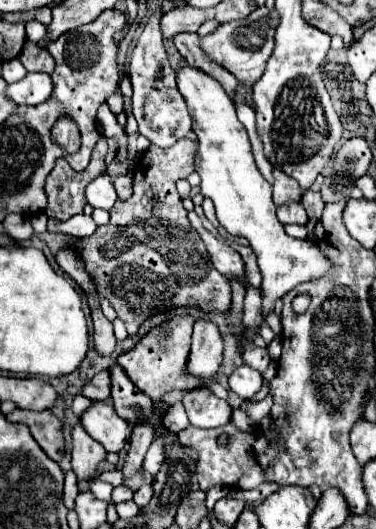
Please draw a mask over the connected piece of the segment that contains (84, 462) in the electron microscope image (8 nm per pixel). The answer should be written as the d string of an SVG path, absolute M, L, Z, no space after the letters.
M81 424L73 428L73 472L77 474L79 482L95 480L99 474L99 464L105 460L105 448L95 442Z

